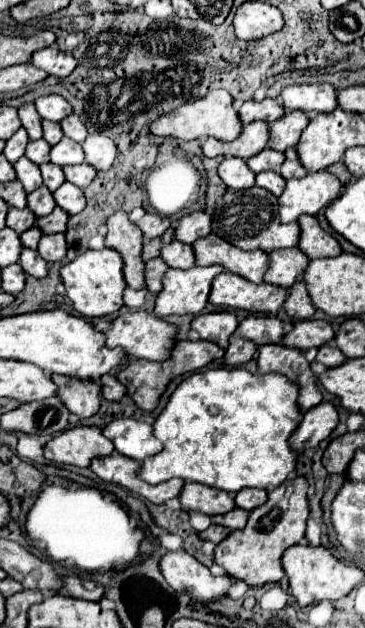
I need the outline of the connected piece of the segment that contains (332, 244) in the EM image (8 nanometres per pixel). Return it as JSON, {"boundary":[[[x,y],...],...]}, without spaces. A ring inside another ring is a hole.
{"boundary":[[[303,215],[303,217],[297,219],[297,223],[299,223],[299,229],[301,229],[297,247],[299,247],[299,251],[307,253],[309,259],[337,257],[341,253],[339,243],[319,227],[315,217]]]}

